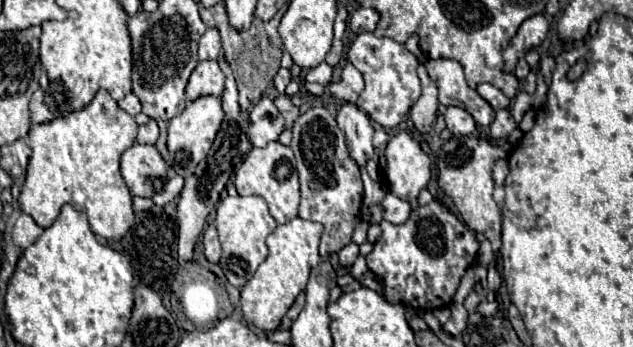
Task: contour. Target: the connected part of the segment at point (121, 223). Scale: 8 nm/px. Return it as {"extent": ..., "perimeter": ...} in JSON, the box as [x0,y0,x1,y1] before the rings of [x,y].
{"extent":[18,89,138,241],"perimeter":[[[100,89],[96,93],[96,97],[84,109],[80,109],[76,113],[56,117],[56,121],[32,125],[32,129],[28,133],[28,145],[32,147],[32,155],[30,155],[28,167],[26,167],[26,183],[18,197],[22,211],[32,215],[32,219],[40,227],[48,227],[58,217],[60,207],[64,203],[70,203],[72,207],[76,207],[88,215],[90,227],[96,235],[100,235],[108,241],[122,239],[134,223],[134,211],[132,211],[132,195],[120,175],[120,155],[128,147],[134,145],[136,133],[138,133],[138,125],[136,125],[134,117],[128,115],[124,109],[120,109],[118,103],[110,97],[110,93],[106,89]]]}

